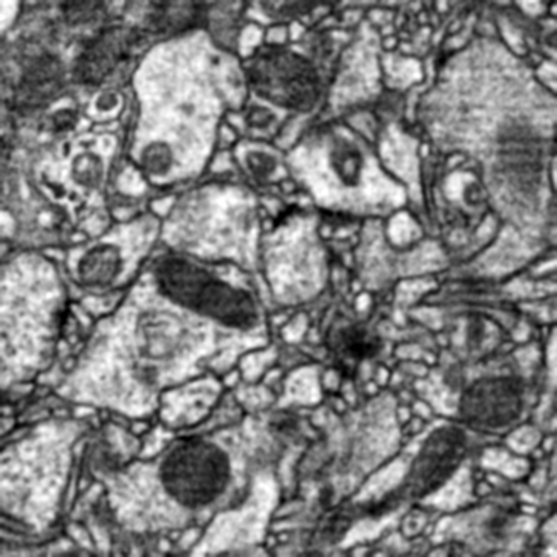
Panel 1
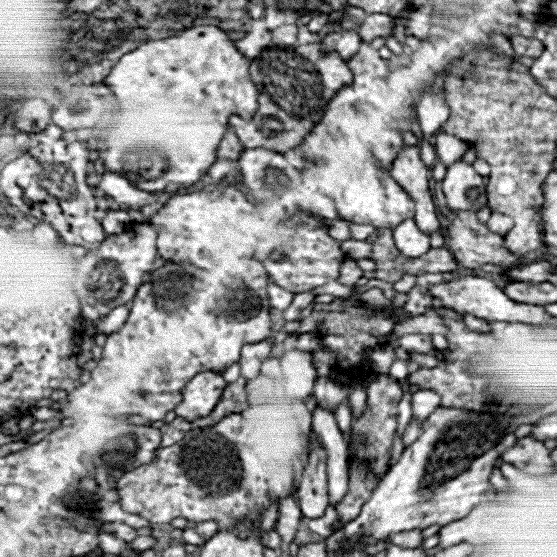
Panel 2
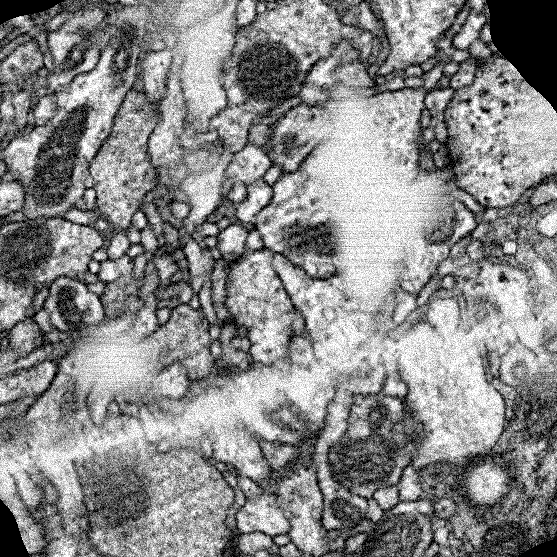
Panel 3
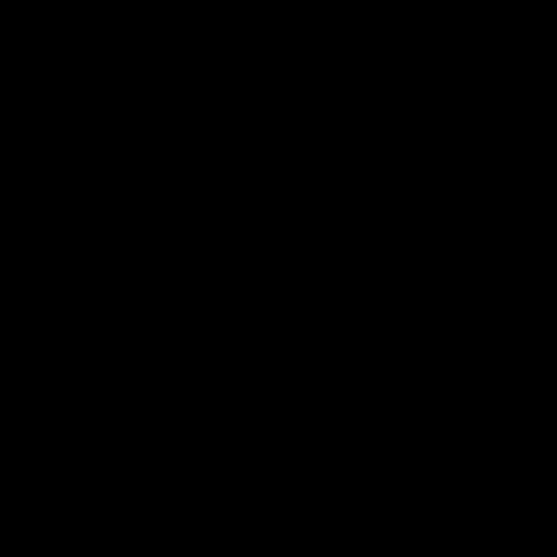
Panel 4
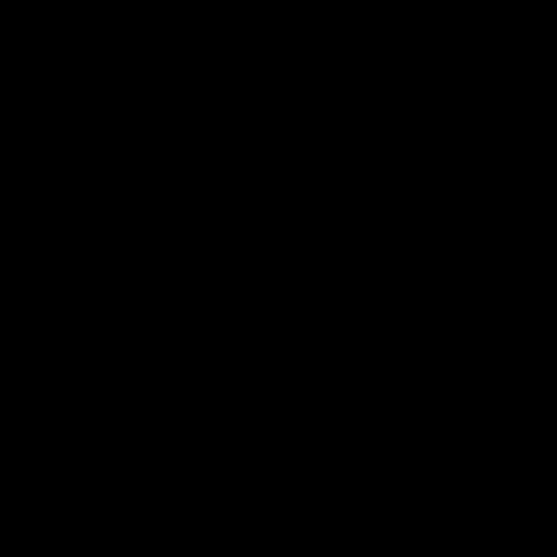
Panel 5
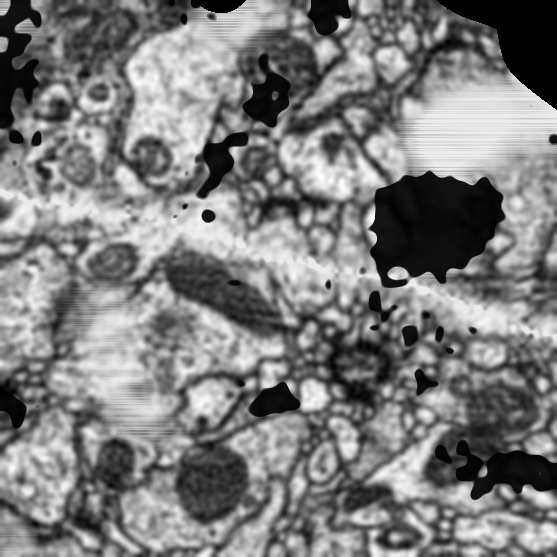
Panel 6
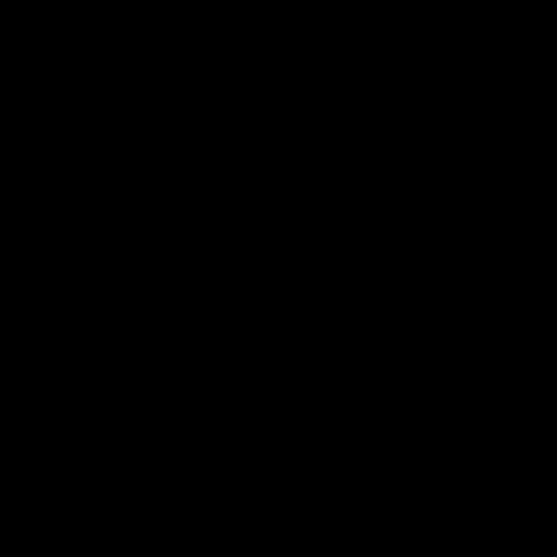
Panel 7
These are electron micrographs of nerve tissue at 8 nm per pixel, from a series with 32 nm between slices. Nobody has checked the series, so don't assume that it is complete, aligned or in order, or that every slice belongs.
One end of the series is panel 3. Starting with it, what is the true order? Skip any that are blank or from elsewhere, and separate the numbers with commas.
3, 1, 6, 2

